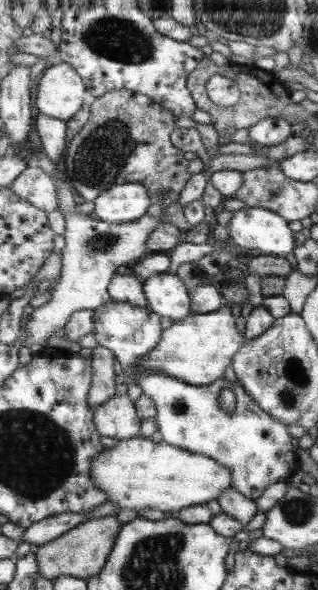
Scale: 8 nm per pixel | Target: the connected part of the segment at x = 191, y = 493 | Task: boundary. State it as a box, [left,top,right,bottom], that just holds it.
[90,436,231,514]

